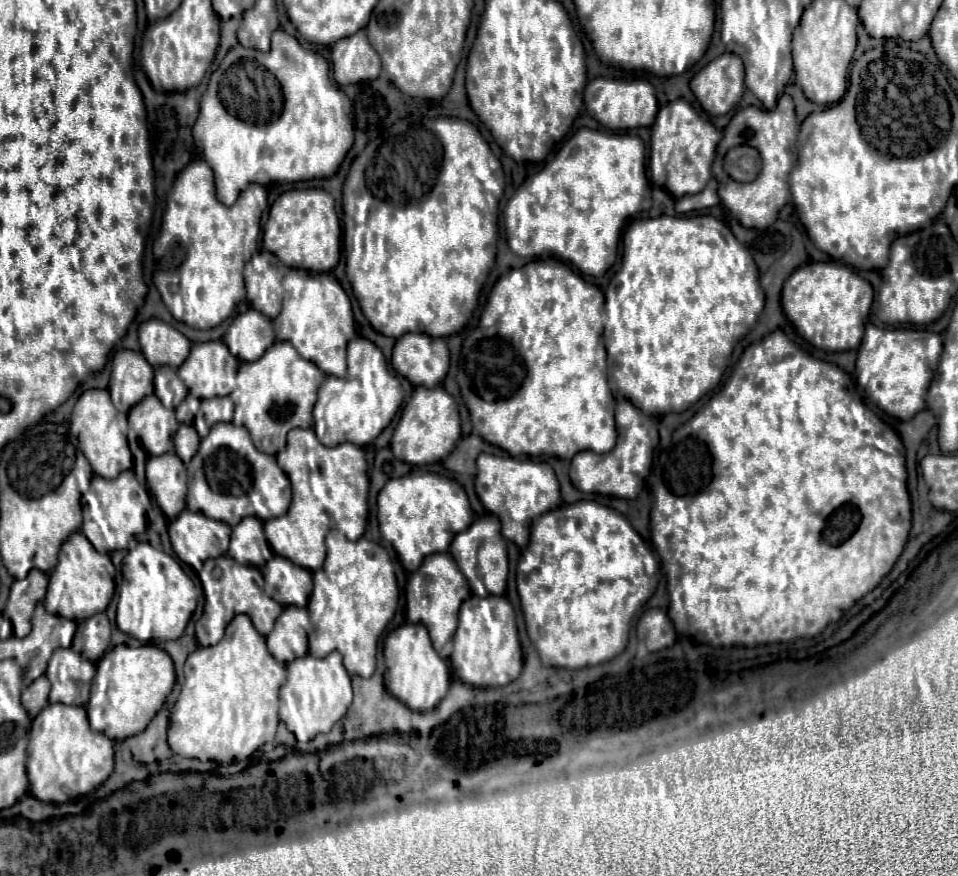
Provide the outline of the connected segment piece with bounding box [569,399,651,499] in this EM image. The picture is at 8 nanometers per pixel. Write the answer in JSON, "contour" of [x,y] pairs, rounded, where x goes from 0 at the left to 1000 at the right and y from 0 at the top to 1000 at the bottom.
{"contour":[[[648,455],[642,465],[642,481],[644,481],[642,513],[629,519],[621,519],[619,515],[606,515],[596,526],[594,545],[596,545],[596,551],[606,561],[640,565],[648,570],[663,570],[680,533],[680,501],[673,485],[673,474],[659,458]]]}

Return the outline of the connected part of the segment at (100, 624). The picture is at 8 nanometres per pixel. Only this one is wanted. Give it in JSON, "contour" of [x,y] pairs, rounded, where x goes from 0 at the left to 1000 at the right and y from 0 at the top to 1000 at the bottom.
{"contour":[[[110,700],[97,702],[95,707],[89,709],[87,716],[87,727],[89,727],[89,736],[85,748],[97,757],[101,757],[105,752],[105,748],[112,743],[114,739],[114,727],[116,727],[116,718],[114,718],[114,709]]]}

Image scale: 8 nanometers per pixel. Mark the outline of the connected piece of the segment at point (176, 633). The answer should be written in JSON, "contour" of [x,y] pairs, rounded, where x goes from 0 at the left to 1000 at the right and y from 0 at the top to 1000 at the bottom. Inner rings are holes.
{"contour":[[[144,619],[129,635],[125,654],[127,662],[121,662],[124,668],[122,716],[145,732],[187,729],[206,691],[204,668],[191,654],[189,645],[178,634],[160,627],[156,619]]]}

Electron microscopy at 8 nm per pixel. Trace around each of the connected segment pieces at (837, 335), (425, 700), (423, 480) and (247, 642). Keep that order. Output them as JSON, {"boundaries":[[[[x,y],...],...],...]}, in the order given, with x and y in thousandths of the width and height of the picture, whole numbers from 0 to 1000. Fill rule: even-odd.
{"boundaries":[[[[873,298],[842,300],[826,312],[817,325],[815,348],[824,366],[847,394],[865,401],[895,398],[907,362],[911,328],[890,307]]],[[[423,711],[414,718],[410,718],[400,734],[400,748],[402,748],[402,777],[404,787],[410,796],[414,796],[419,803],[423,803],[431,812],[448,812],[452,809],[467,791],[471,780],[469,759],[465,752],[456,748],[452,741],[446,718],[435,711]]],[[[437,538],[402,551],[394,567],[394,592],[400,615],[412,624],[421,647],[435,652],[442,636],[469,627],[471,615],[492,599],[494,586],[485,558],[479,551],[456,540]]],[[[247,702],[235,718],[235,727],[222,736],[222,739],[208,739],[206,743],[201,743],[197,750],[195,750],[195,757],[193,757],[193,780],[189,784],[189,793],[178,812],[178,823],[176,823],[176,853],[189,862],[189,864],[201,864],[201,866],[208,866],[208,869],[227,869],[231,873],[239,873],[243,869],[252,869],[252,866],[258,866],[262,860],[266,860],[275,848],[283,846],[287,841],[287,834],[289,834],[289,828],[291,828],[293,821],[289,818],[289,807],[291,807],[291,784],[297,780],[297,759],[287,755],[285,748],[279,743],[279,736],[277,736],[277,727],[268,723],[268,718],[264,716],[262,707],[258,702]]]]}

